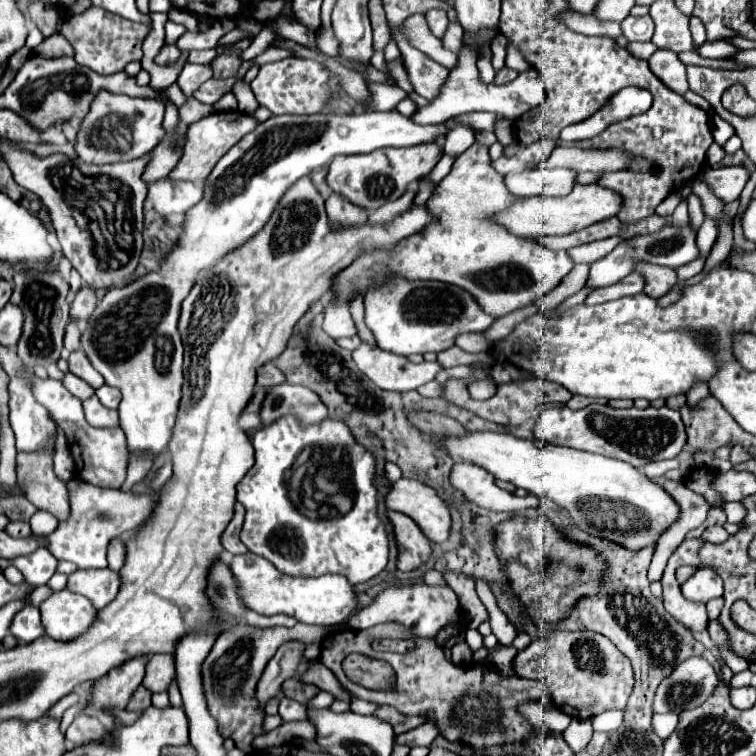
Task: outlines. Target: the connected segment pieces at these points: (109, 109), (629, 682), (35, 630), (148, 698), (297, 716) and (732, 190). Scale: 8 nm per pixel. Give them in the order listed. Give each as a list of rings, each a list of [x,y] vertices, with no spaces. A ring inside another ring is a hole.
[[[100,93],[100,97],[96,97],[96,101],[92,103],[88,117],[80,123],[80,133],[76,141],[78,157],[94,165],[144,157],[152,153],[166,135],[162,127],[162,119],[164,119],[164,105],[160,101]]]
[[[588,629],[544,633],[516,655],[514,671],[518,677],[544,681],[552,703],[570,717],[578,713],[580,719],[592,719],[608,709],[624,709],[634,689],[630,659],[608,637]]]
[[[22,609],[22,613],[16,615],[16,621],[12,621],[10,633],[20,641],[20,643],[32,643],[34,639],[44,635],[44,625],[40,619],[38,609]]]
[[[140,685],[134,691],[134,695],[132,695],[130,703],[128,703],[128,709],[130,711],[146,711],[150,705],[152,705],[152,691],[146,689],[144,685]]]
[[[280,697],[280,717],[284,721],[304,721],[306,719],[306,707],[298,701],[292,701],[288,697]]]
[[[732,165],[732,167],[718,167],[718,169],[706,167],[702,177],[712,187],[718,199],[722,199],[724,203],[732,203],[740,197],[750,175],[742,165]]]

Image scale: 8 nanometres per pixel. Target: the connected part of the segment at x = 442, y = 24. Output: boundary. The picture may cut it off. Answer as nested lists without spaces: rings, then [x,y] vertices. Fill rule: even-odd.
[[[432,9],[426,13],[425,17],[431,32],[438,39],[442,39],[444,33],[446,33],[446,29],[448,29],[448,17],[446,17],[444,10]]]

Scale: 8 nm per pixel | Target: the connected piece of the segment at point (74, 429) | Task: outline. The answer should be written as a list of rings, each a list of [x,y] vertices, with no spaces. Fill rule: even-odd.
[[[22,365],[18,371],[32,387],[34,399],[44,405],[56,419],[56,423],[64,429],[68,447],[72,453],[72,459],[76,463],[76,473],[82,481],[96,485],[96,487],[112,487],[118,489],[124,479],[126,479],[126,465],[128,465],[128,451],[126,451],[126,437],[120,427],[110,427],[110,429],[96,429],[86,423],[84,411],[82,411],[82,401],[74,397],[70,391],[62,387],[60,381],[54,379],[42,379],[38,377],[32,367]]]

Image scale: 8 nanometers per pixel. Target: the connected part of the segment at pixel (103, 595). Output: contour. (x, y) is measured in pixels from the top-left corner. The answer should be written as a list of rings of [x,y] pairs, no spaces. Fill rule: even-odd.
[[[78,569],[68,577],[68,589],[94,601],[96,609],[104,609],[120,591],[120,573],[112,569]]]

